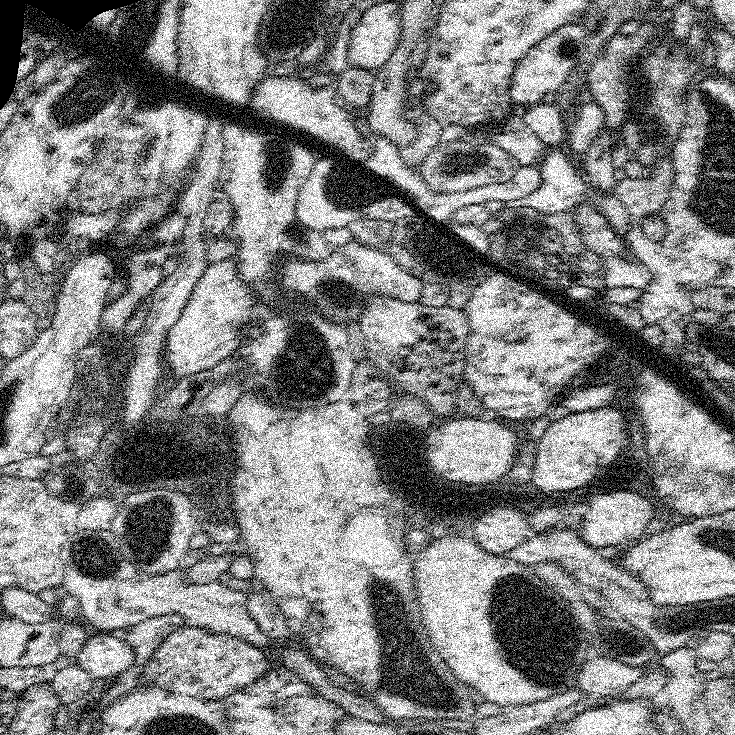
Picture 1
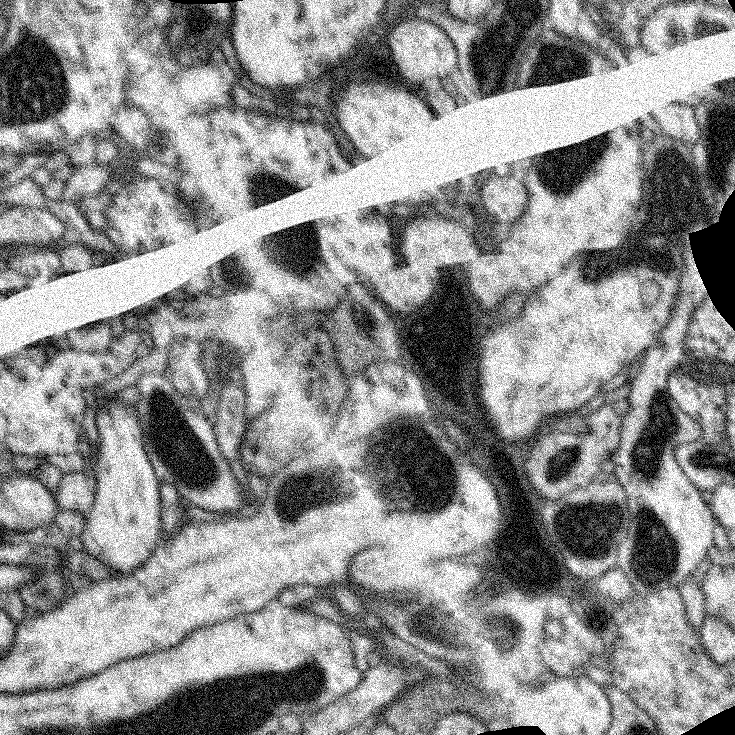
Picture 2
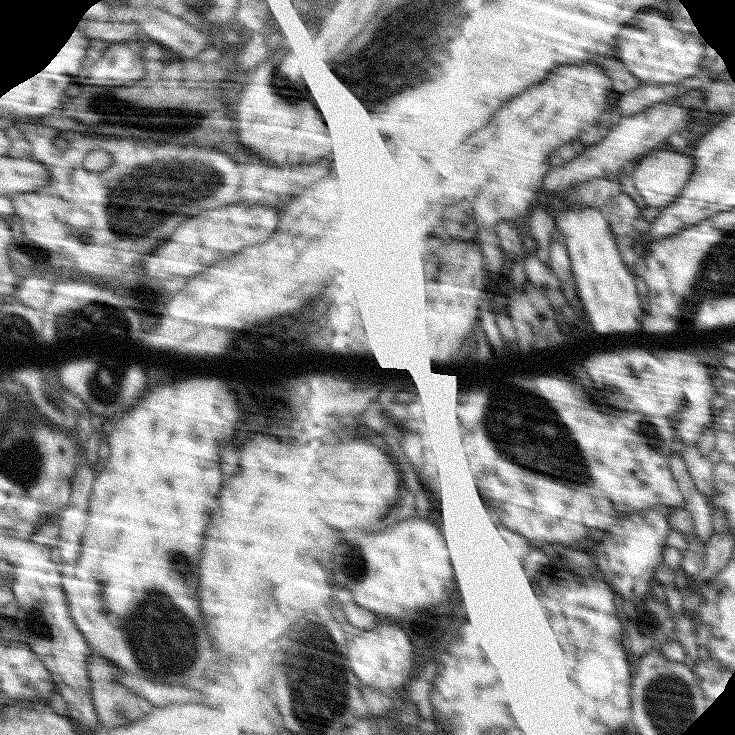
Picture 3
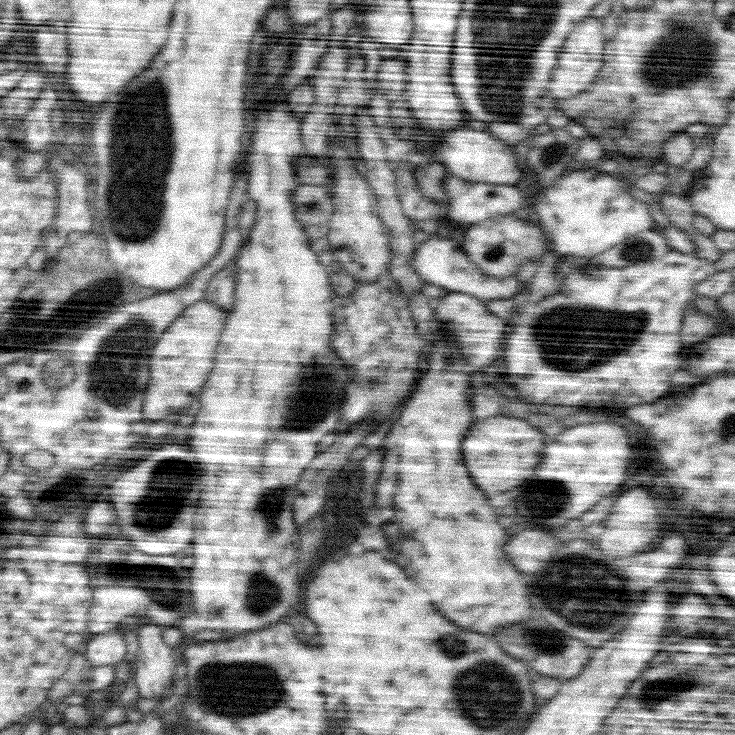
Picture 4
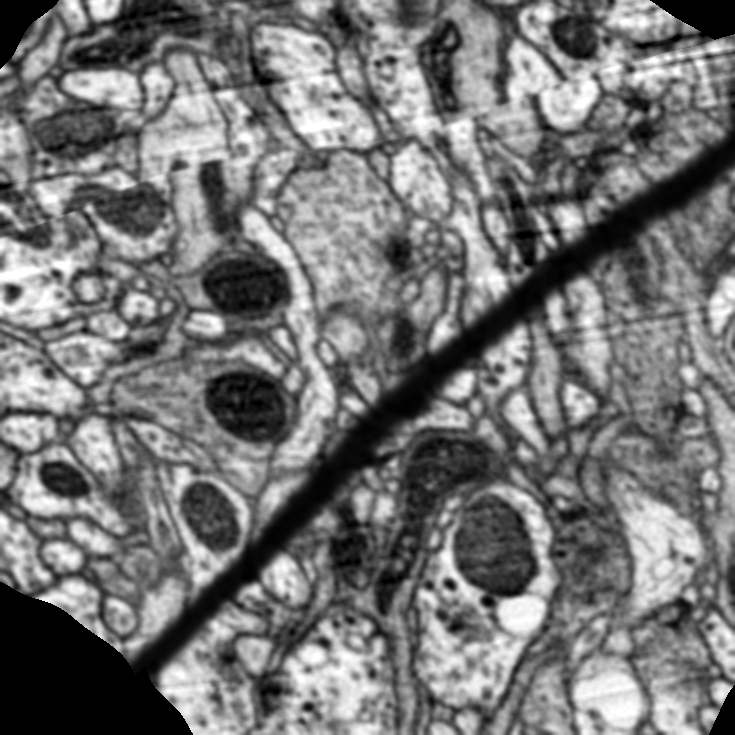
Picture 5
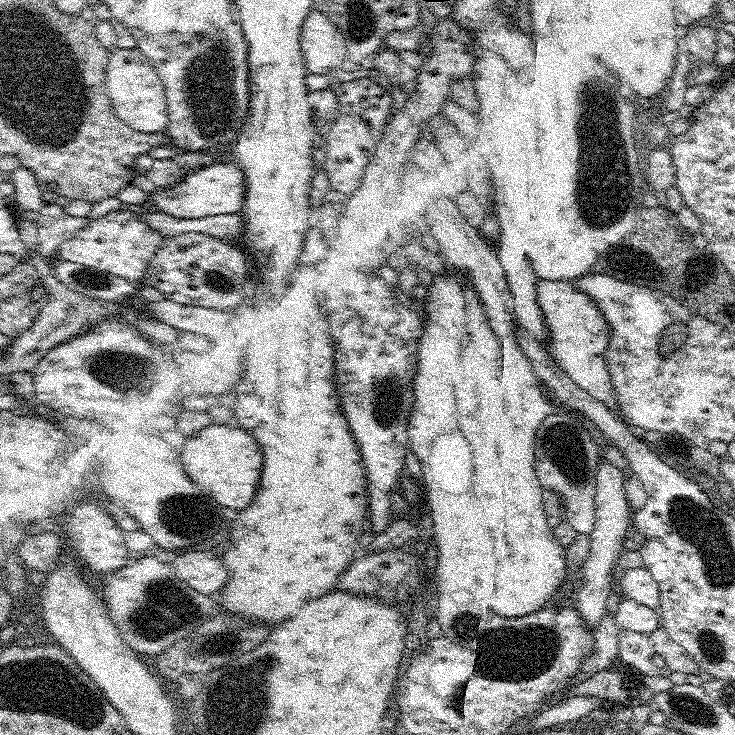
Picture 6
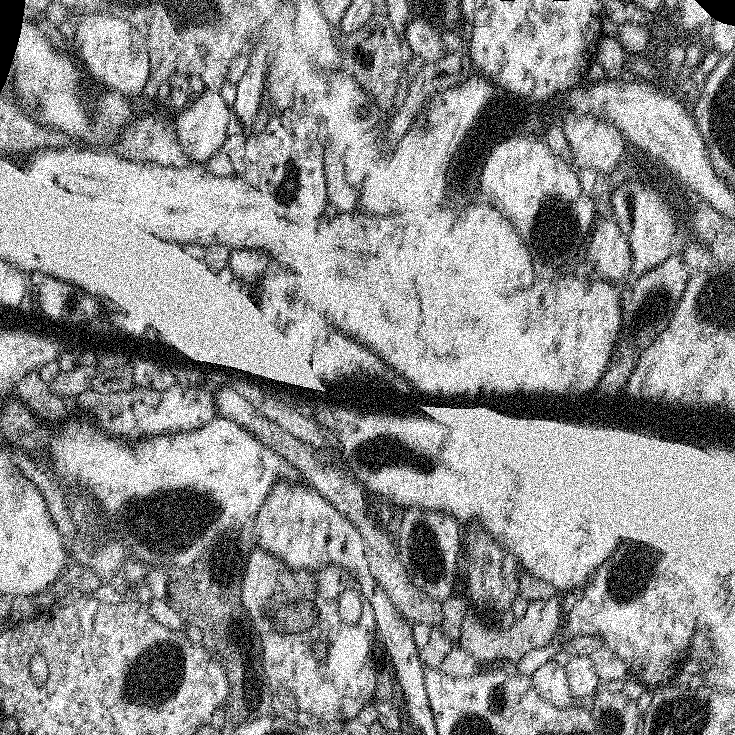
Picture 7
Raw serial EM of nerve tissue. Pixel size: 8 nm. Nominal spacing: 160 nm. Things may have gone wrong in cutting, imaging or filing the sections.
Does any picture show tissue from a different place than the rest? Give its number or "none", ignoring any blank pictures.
5

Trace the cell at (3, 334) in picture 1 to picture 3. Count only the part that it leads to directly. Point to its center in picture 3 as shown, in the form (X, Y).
(117, 68)

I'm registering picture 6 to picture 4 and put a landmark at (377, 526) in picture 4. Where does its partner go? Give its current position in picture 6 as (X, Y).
(362, 543)

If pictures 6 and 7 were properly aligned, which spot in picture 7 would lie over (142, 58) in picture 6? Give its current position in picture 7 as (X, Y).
(74, 51)

